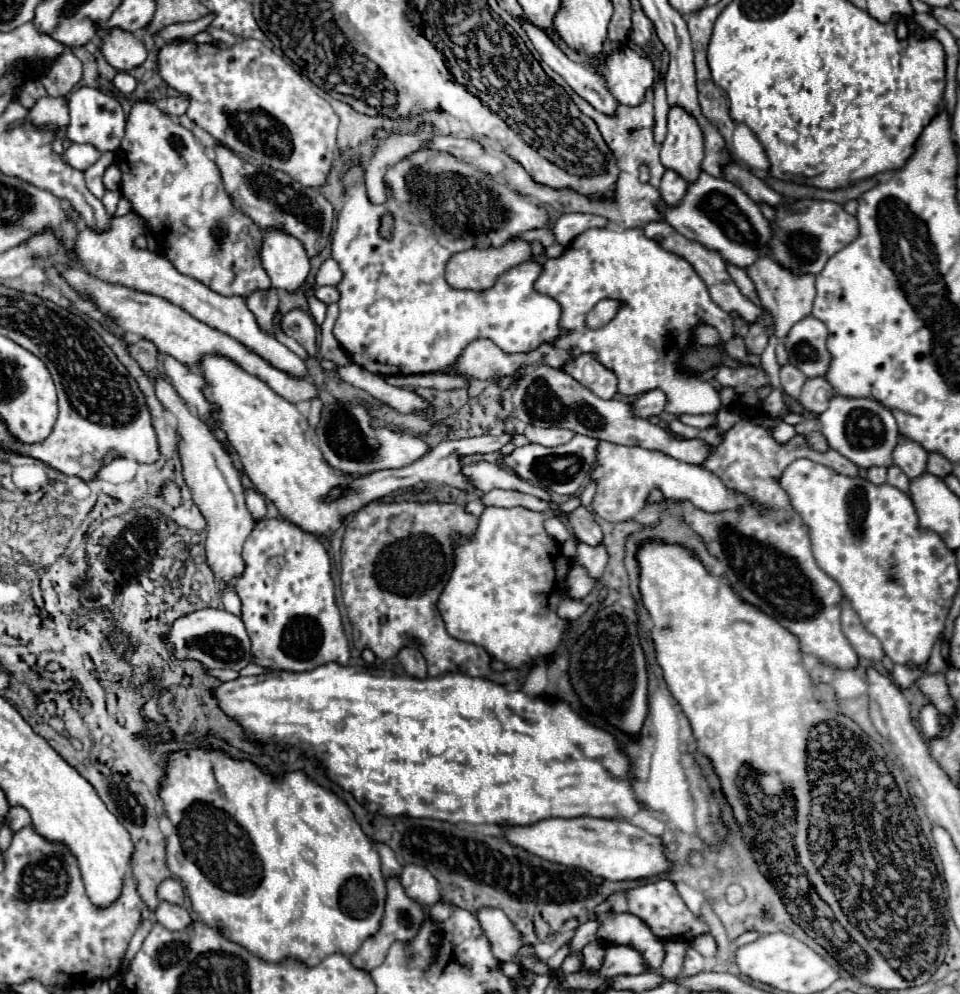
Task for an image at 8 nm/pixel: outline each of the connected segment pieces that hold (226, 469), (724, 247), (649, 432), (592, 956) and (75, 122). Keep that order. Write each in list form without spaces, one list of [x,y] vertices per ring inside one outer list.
[[[143,340],[143,346],[147,352],[143,352],[139,344],[129,344],[129,352],[133,352],[133,356],[137,356],[137,362],[141,364],[141,368],[145,368],[145,372],[149,372],[149,376],[153,376],[157,380],[159,400],[165,404],[165,408],[169,412],[173,412],[177,416],[177,422],[179,422],[177,432],[181,436],[179,454],[181,454],[181,462],[183,462],[183,476],[193,492],[193,500],[197,502],[197,506],[201,508],[201,512],[205,514],[205,518],[209,522],[207,546],[205,546],[207,564],[213,570],[217,584],[231,586],[237,578],[241,578],[241,574],[245,570],[241,550],[243,550],[243,544],[245,544],[249,532],[255,526],[255,520],[245,506],[241,474],[233,468],[229,454],[215,440],[215,436],[207,430],[203,420],[189,412],[185,402],[177,396],[175,388],[169,384],[169,380],[167,378],[161,380],[161,370],[157,366],[157,358],[155,358],[157,348],[153,348],[153,344],[149,344],[149,340]]]
[[[701,170],[697,180],[689,182],[683,200],[677,206],[661,202],[659,212],[677,232],[689,236],[689,240],[701,240],[701,244],[721,252],[727,262],[739,268],[745,268],[745,264],[751,264],[761,254],[769,254],[769,222],[759,212],[759,206],[725,178],[717,178]]]
[[[547,364],[533,366],[521,378],[517,388],[513,390],[513,412],[523,422],[525,422],[525,412],[527,412],[531,424],[535,424],[535,426],[543,426],[543,428],[559,426],[559,428],[569,428],[577,434],[593,436],[593,438],[615,442],[615,444],[659,450],[659,452],[665,452],[665,454],[669,454],[681,462],[689,462],[689,464],[701,464],[701,460],[705,460],[705,456],[709,456],[709,452],[713,452],[713,446],[709,446],[701,438],[693,438],[693,440],[675,438],[665,428],[655,426],[645,418],[633,416],[629,404],[613,400],[613,398],[603,400],[603,398],[595,396],[593,392],[589,392],[589,388],[585,388],[583,384],[573,380],[573,376],[565,374],[563,370],[551,368]]]
[[[589,942],[585,948],[583,948],[583,968],[587,972],[597,972],[601,970],[601,964],[603,964],[603,946],[599,942]]]
[[[77,88],[75,92],[71,92],[69,94],[69,116],[71,116],[71,120],[67,126],[67,138],[71,142],[93,144],[99,152],[115,152],[125,136],[126,116],[121,102],[115,96],[101,92],[99,88]]]

